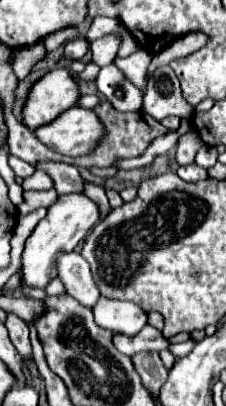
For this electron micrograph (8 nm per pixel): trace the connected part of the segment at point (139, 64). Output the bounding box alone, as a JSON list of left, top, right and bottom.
[114,49,154,95]

